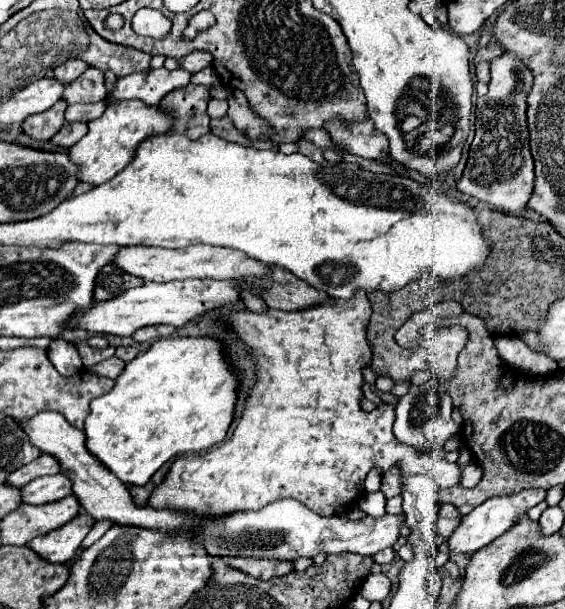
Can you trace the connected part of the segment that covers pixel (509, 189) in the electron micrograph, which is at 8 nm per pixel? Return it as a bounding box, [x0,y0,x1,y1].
[457,52,533,214]

